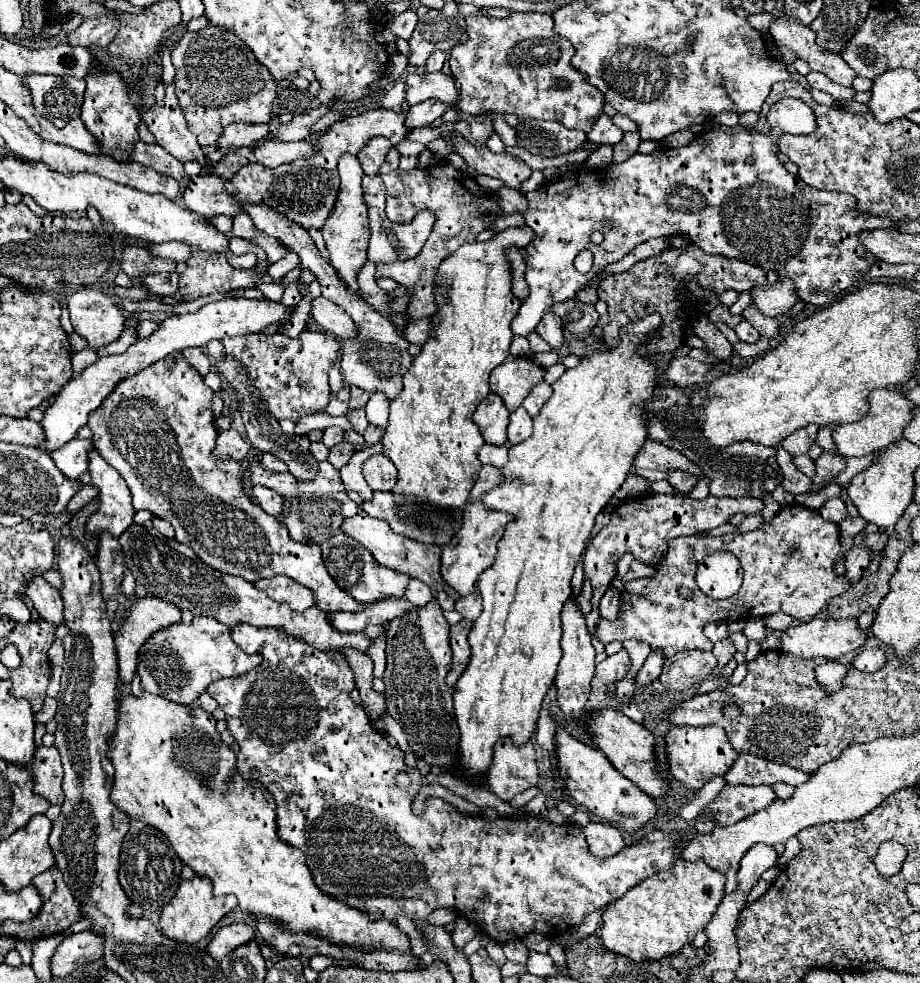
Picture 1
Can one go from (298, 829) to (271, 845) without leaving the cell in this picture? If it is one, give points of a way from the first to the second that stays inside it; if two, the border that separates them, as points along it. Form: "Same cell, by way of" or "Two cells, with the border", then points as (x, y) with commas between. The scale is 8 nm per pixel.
Two cells, with the border (274, 798), (275, 802), (277, 802), (277, 834), (283, 842), (299, 848), (306, 856), (306, 863), (309, 869)

